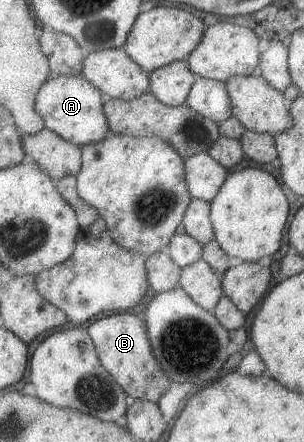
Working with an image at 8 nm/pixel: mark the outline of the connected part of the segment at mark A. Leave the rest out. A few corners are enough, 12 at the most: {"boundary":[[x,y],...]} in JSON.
{"boundary":[[84,76],[37,95],[45,127],[84,147],[112,137],[106,95]]}

